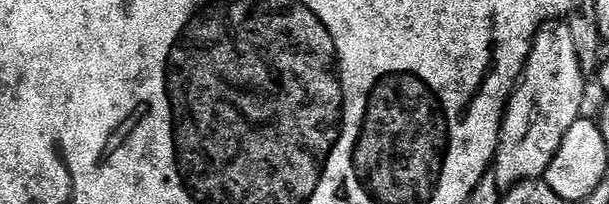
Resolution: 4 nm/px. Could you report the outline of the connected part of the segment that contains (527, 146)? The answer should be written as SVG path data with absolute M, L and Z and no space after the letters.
M548 24L535 37L535 43L527 57L527 67L523 69L523 77L511 95L507 104L507 113L503 115L503 130L499 134L499 150L495 153L493 173L501 188L516 186L518 182L529 182L544 177L553 160L557 156L557 148L561 148L561 140L565 140L565 132L573 128L573 124L584 113L583 81L585 75L577 60L577 48L573 44L571 27L567 24Z

